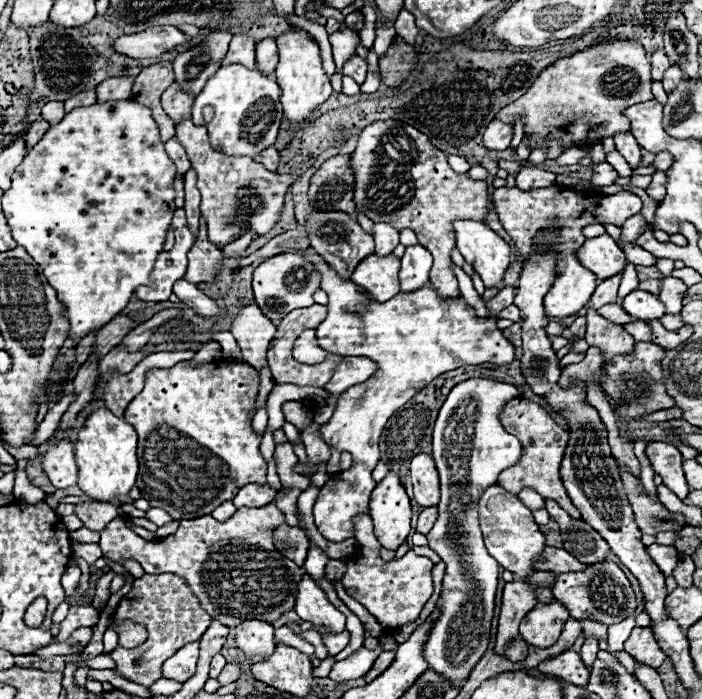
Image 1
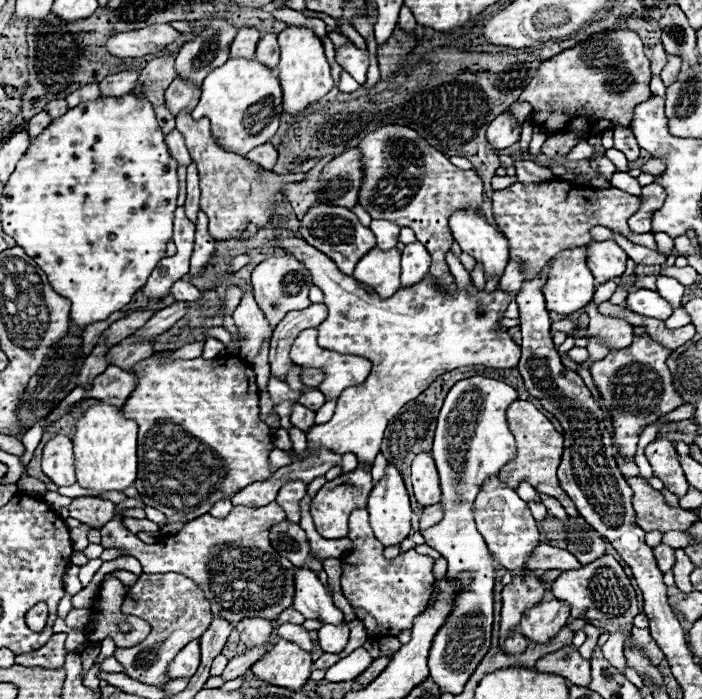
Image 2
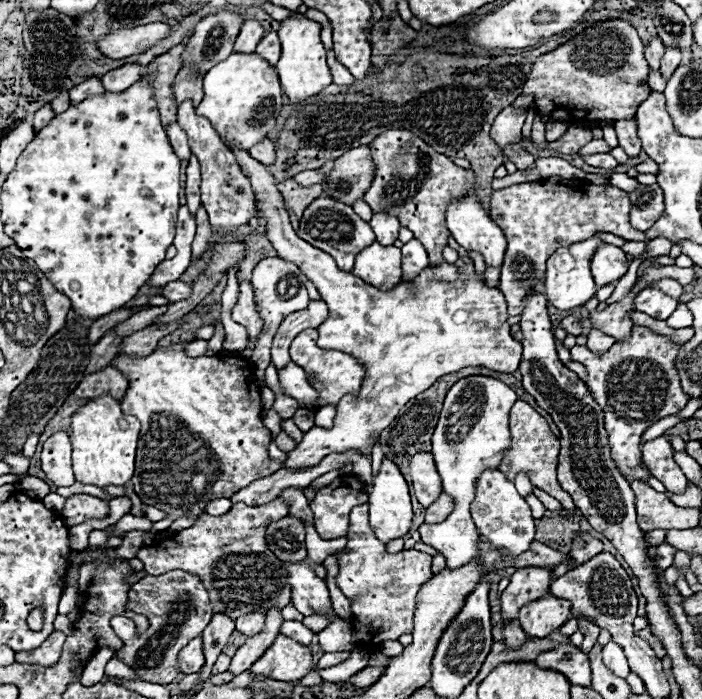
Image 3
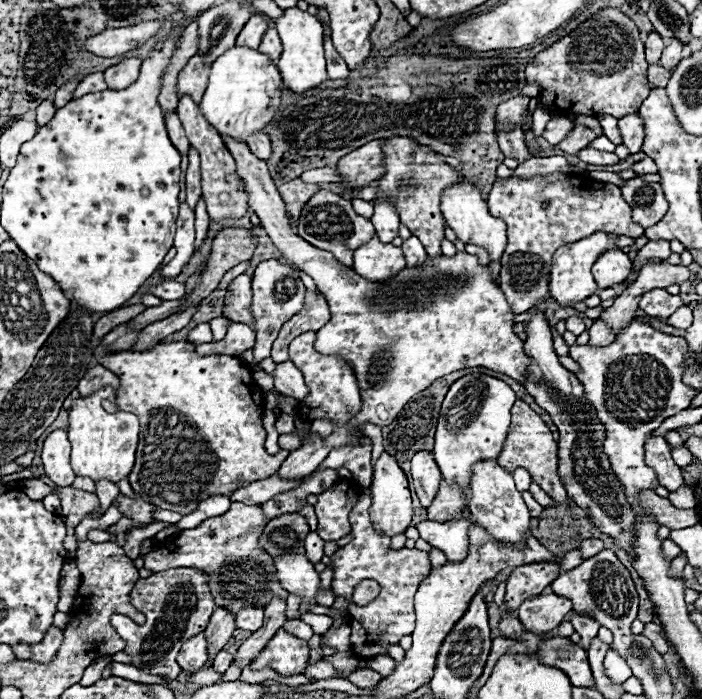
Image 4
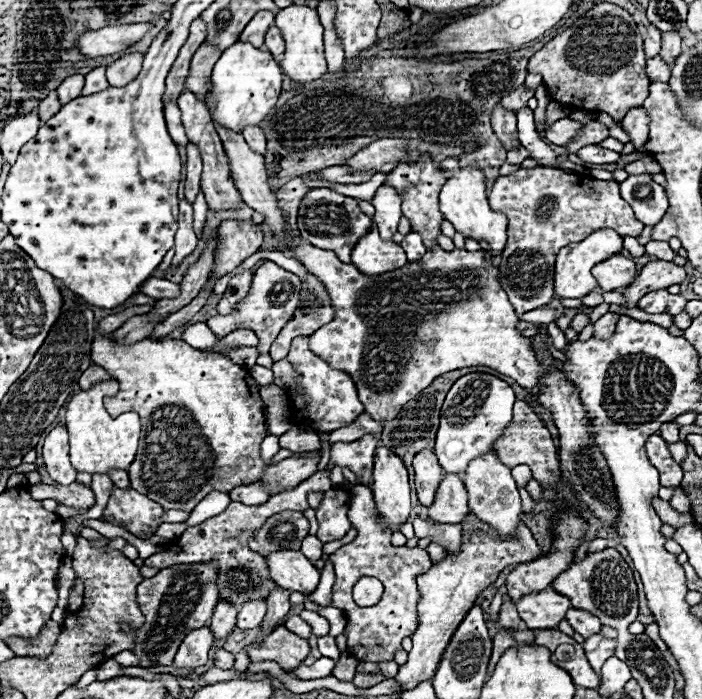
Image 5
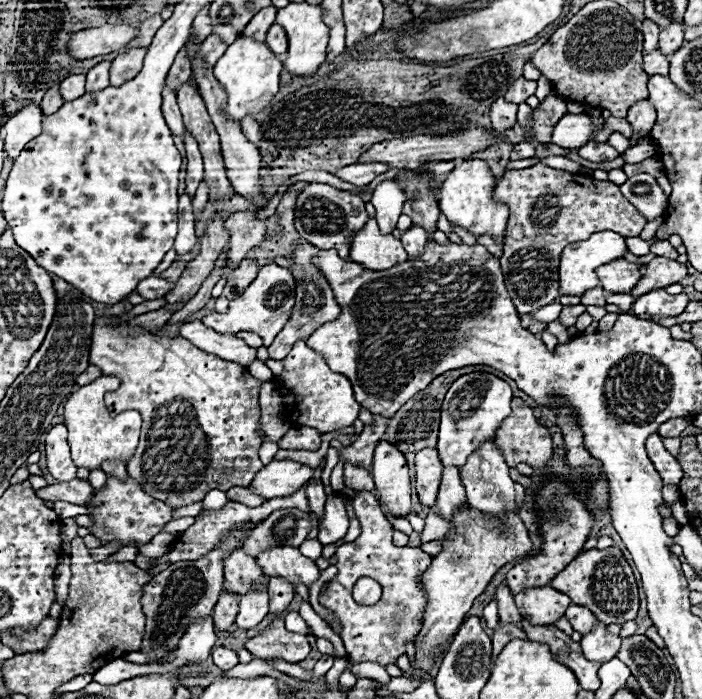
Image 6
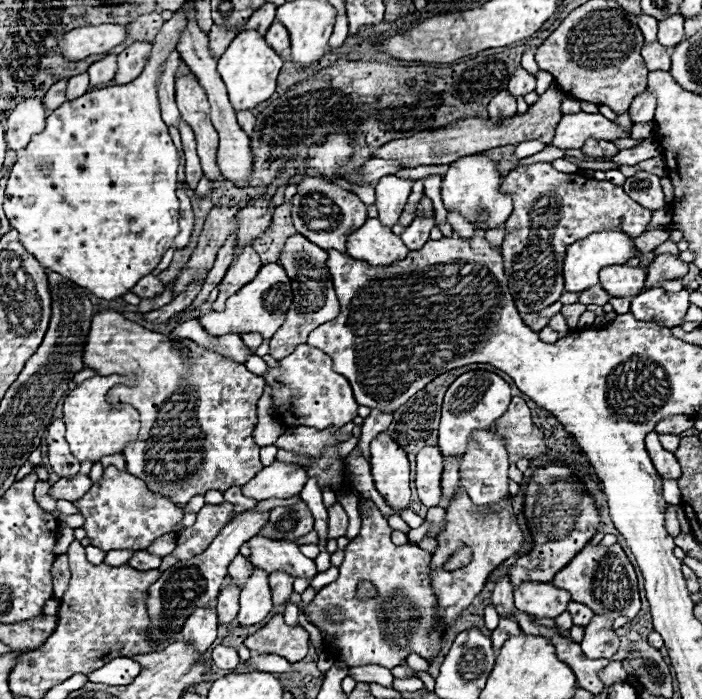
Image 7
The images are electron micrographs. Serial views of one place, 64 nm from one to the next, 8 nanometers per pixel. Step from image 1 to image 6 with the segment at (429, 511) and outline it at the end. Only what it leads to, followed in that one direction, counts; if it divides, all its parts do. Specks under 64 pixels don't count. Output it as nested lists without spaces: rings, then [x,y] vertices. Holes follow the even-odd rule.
[[[446,466],[444,474],[442,474],[442,484],[440,484],[440,492],[438,492],[438,502],[436,502],[436,510],[440,512],[442,518],[450,520],[454,510],[466,502],[466,494],[464,494],[464,486],[460,482],[460,474],[456,466]]]

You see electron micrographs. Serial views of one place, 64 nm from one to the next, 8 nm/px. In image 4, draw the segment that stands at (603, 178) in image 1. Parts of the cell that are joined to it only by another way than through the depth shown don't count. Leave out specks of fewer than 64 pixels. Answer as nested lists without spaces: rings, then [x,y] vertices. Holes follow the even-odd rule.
[[[582,148],[578,154],[576,154],[582,162],[586,164],[592,164],[592,166],[608,166],[608,164],[618,164],[620,158],[614,154],[614,152],[602,152],[602,150],[596,150],[596,148]]]

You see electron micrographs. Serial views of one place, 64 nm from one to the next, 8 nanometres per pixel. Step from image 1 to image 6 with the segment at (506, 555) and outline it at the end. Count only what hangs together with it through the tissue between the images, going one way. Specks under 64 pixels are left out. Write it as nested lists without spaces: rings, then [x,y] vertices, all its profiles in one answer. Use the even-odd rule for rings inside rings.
[[[488,440],[488,442],[484,442],[484,446],[476,448],[472,452],[472,456],[468,456],[466,464],[460,466],[460,476],[462,476],[462,484],[466,488],[466,494],[468,494],[468,504],[482,510],[484,514],[492,514],[496,518],[506,518],[508,512],[514,512],[516,496],[514,496],[514,488],[512,488],[514,482],[508,476],[508,468],[510,466],[504,462],[504,456],[494,440]]]

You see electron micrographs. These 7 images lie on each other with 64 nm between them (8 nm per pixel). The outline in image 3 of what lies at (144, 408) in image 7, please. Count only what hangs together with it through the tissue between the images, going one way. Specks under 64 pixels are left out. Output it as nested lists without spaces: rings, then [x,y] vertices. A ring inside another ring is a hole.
[[[172,344],[156,348],[148,356],[116,356],[112,368],[128,378],[128,390],[120,400],[122,412],[132,414],[142,422],[140,446],[136,452],[136,470],[132,476],[134,492],[144,504],[156,506],[168,514],[166,520],[152,524],[150,530],[130,530],[124,534],[122,546],[112,556],[134,558],[144,544],[144,534],[158,534],[166,530],[180,516],[198,516],[206,504],[216,498],[230,498],[236,490],[248,486],[256,478],[266,478],[282,468],[280,462],[268,455],[270,430],[262,424],[260,386],[250,364],[238,356],[186,356],[186,344]]]

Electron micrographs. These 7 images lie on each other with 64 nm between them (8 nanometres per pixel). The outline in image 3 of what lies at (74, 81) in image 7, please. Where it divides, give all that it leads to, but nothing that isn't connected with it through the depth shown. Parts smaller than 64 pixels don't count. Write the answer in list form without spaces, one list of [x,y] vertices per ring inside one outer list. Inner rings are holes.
[[[62,90],[52,102],[52,110],[56,112],[56,114],[60,114],[60,112],[64,112],[68,106],[70,106],[70,98],[68,98],[68,90]]]

